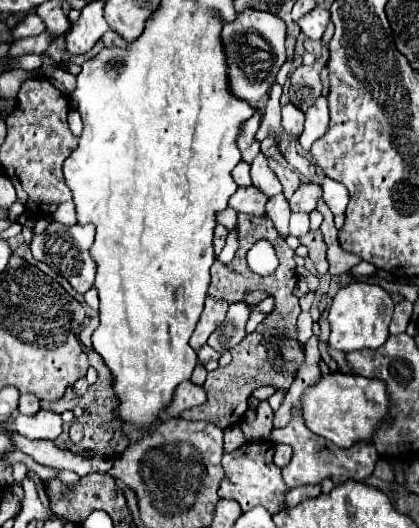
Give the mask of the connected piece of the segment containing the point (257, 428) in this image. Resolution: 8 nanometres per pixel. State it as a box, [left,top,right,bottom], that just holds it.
[241,400,272,442]

